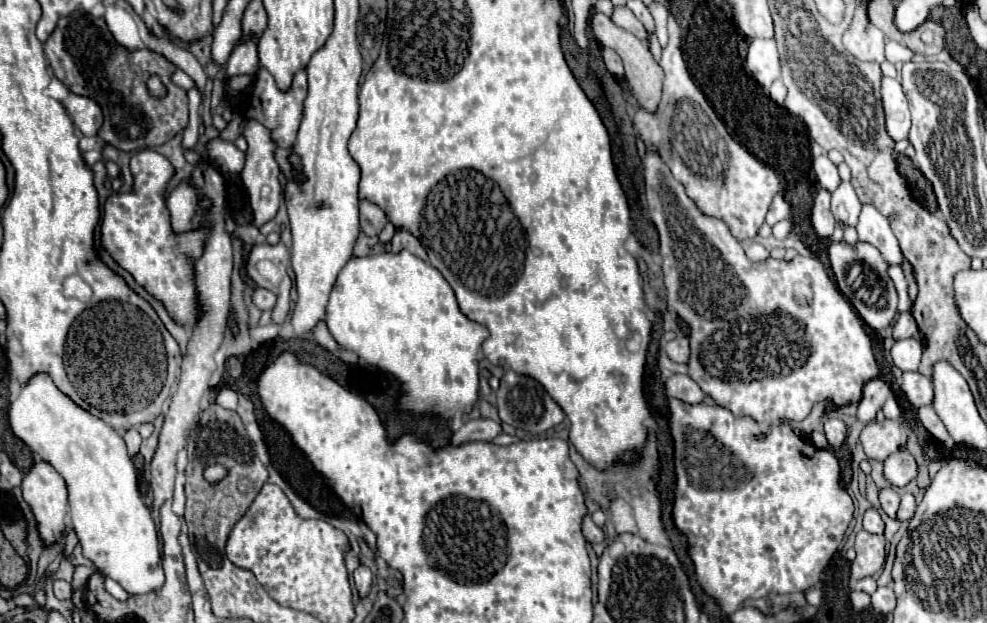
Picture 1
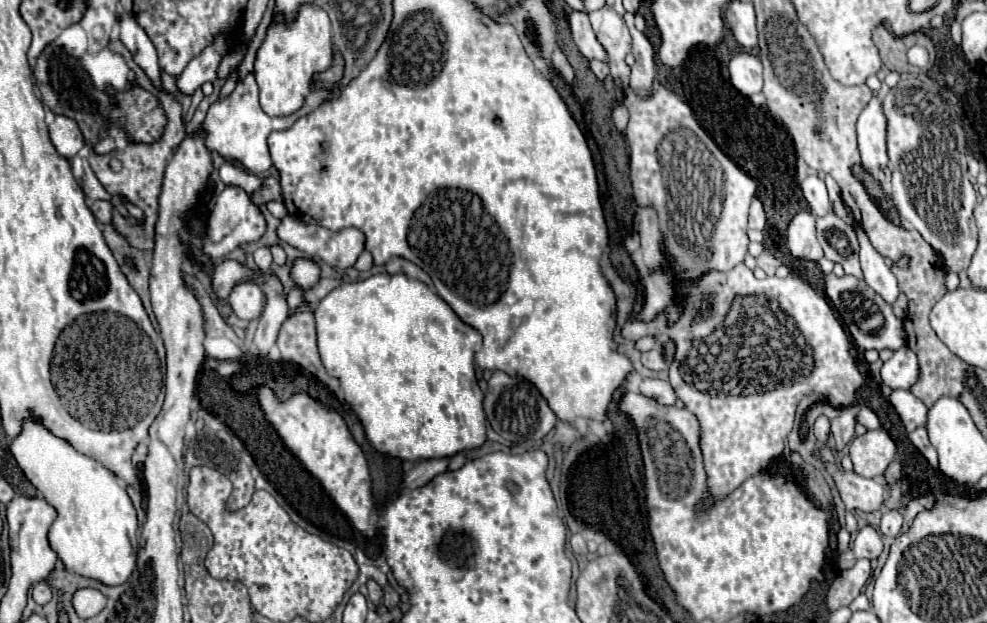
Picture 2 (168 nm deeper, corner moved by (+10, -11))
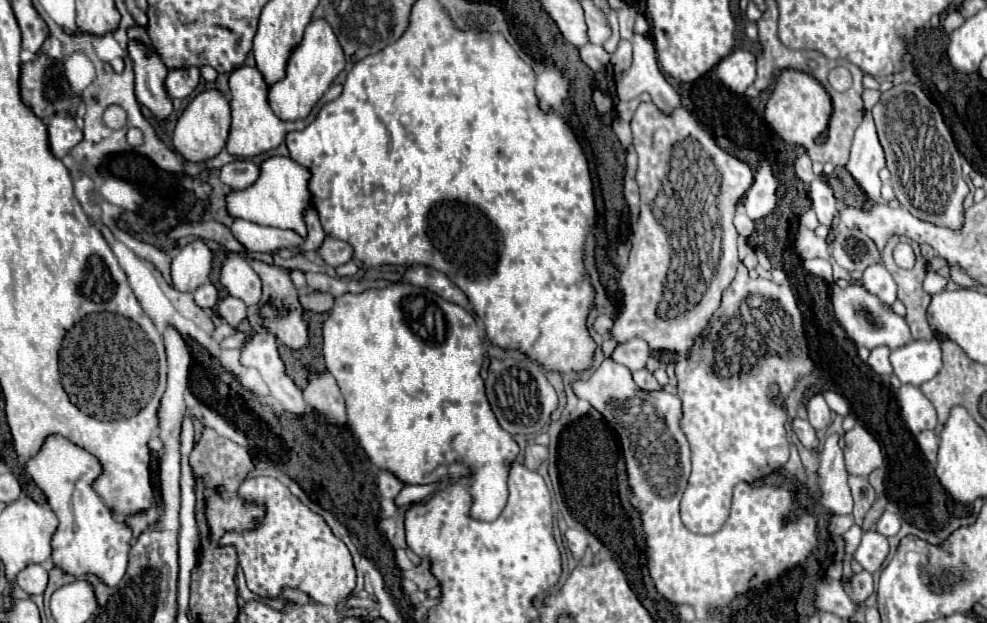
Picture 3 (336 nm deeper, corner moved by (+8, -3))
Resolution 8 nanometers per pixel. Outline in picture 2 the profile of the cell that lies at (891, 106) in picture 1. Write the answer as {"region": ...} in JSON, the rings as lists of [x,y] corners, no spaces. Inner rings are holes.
{"region":[[[873,96],[857,120],[857,142],[861,152],[861,166],[869,174],[875,174],[887,168],[889,158],[887,158],[885,134],[887,134],[887,120],[881,110],[881,100]]]}

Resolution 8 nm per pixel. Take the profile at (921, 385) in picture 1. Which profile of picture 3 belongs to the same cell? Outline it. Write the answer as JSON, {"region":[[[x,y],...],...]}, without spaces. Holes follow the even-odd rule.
{"region":[[[903,384],[899,390],[899,404],[903,418],[913,434],[919,434],[927,428],[933,430],[937,426],[937,412],[933,404],[927,400],[927,396],[921,392],[921,388]]]}

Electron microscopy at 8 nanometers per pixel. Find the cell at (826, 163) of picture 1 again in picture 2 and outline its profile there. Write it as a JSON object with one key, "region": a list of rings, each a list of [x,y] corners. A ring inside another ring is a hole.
{"region":[[[809,176],[801,182],[801,190],[805,200],[811,206],[811,212],[815,216],[825,216],[825,212],[831,212],[831,202],[827,196],[827,188],[825,182],[819,176]]]}

